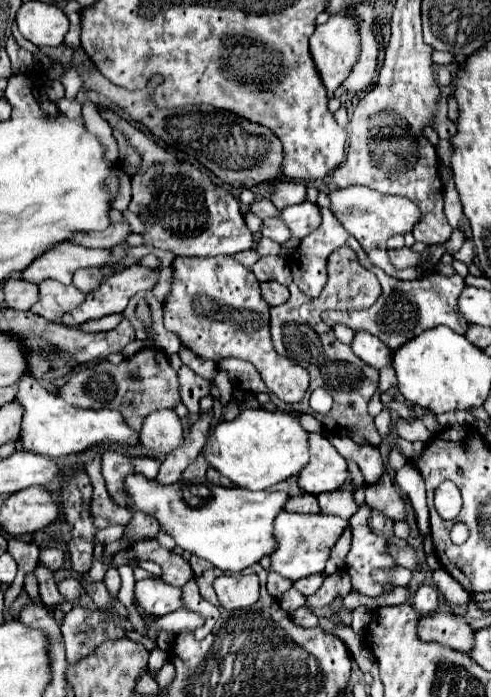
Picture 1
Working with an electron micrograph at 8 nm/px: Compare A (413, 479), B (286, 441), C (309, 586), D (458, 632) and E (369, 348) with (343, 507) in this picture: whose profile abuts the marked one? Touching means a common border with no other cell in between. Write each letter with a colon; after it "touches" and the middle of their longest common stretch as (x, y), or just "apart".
A: apart
B: apart
C: apart
D: apart
E: apart

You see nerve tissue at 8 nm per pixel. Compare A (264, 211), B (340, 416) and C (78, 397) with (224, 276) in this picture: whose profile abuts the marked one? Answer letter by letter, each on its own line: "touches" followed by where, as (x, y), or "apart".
A: apart
B: touches (286, 358)
C: apart

